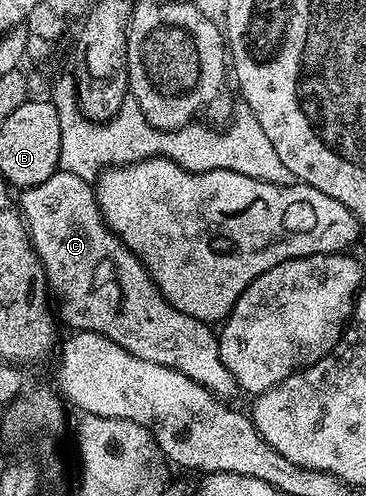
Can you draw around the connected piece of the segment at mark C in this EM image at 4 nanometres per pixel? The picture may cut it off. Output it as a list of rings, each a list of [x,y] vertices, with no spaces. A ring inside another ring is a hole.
[[[58,169],[51,177],[47,177],[47,181],[43,181],[34,187],[24,188],[19,195],[19,206],[22,215],[25,217],[25,225],[29,228],[29,240],[32,241],[35,253],[45,270],[45,282],[51,292],[52,298],[55,300],[56,314],[64,326],[66,323],[67,326],[73,327],[69,329],[72,329],[74,332],[94,331],[111,341],[115,341],[115,345],[123,345],[123,349],[127,349],[127,353],[131,353],[143,361],[155,361],[155,365],[173,367],[179,373],[191,377],[191,381],[195,381],[199,385],[206,387],[207,390],[222,401],[232,400],[232,395],[235,393],[238,394],[239,388],[235,377],[231,377],[227,365],[223,365],[223,361],[221,360],[219,345],[217,344],[218,336],[215,334],[214,328],[195,317],[187,317],[187,313],[179,313],[179,309],[175,309],[161,296],[161,291],[155,285],[153,278],[150,277],[149,271],[137,260],[137,254],[131,249],[127,249],[125,242],[118,235],[115,235],[111,228],[105,224],[105,219],[101,216],[101,210],[97,204],[97,192],[90,180],[83,177],[75,177],[75,173],[67,173]]]

